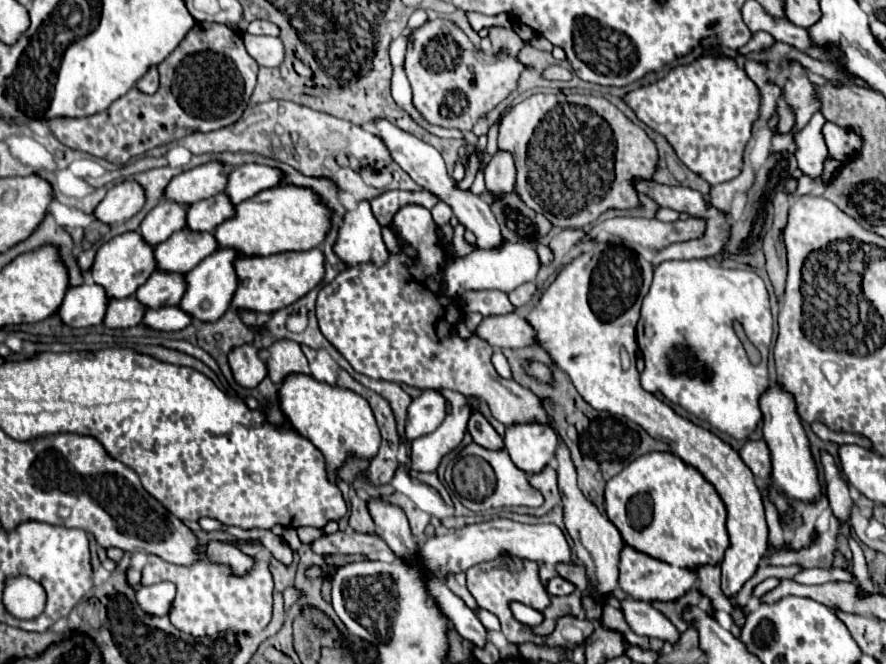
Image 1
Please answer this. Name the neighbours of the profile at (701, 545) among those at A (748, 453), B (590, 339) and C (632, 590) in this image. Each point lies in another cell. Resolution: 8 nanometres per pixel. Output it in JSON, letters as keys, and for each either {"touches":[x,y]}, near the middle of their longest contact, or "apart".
{"A":"apart","B":{"touches":[717,492]},"C":{"touches":[657,559]}}

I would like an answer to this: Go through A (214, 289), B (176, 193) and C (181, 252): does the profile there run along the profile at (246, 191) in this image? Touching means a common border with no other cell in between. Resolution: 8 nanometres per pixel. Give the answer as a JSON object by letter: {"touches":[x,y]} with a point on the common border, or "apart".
{"A":"apart","B":{"touches":[225,183]},"C":"apart"}

